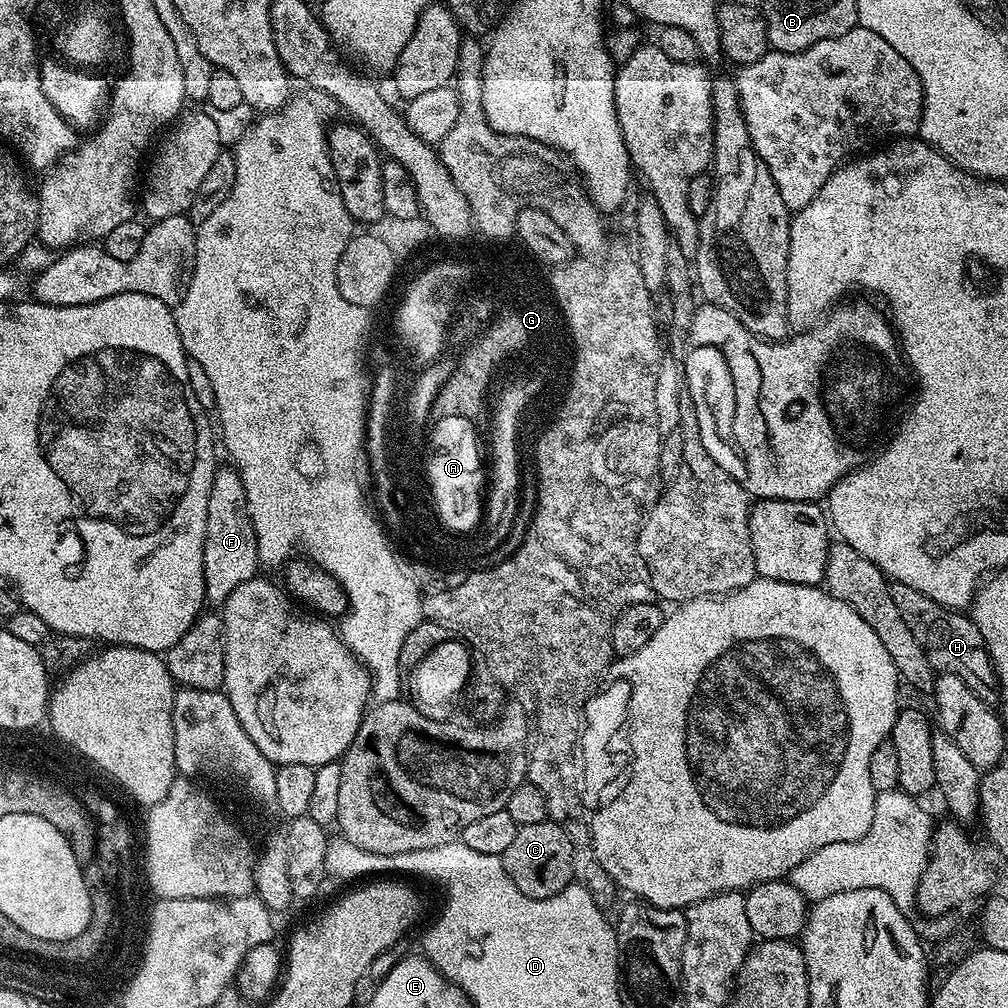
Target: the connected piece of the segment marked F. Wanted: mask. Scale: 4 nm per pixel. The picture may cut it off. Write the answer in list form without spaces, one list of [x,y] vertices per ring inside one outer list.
[[[217,467],[206,507],[208,521],[204,539],[204,598],[209,605],[223,606],[226,598],[230,598],[230,594],[234,594],[242,582],[253,579],[257,575],[256,568],[261,567],[254,526],[248,516],[246,492],[235,468]]]

